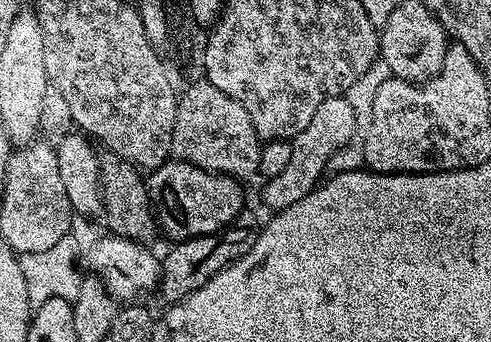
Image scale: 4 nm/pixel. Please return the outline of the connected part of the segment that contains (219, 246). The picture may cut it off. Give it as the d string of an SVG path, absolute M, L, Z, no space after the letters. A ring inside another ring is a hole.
M226 227L219 233L207 233L203 237L186 236L169 254L164 254L161 265L159 294L165 303L176 303L203 287L215 275L236 263L253 246L254 234L238 227Z

